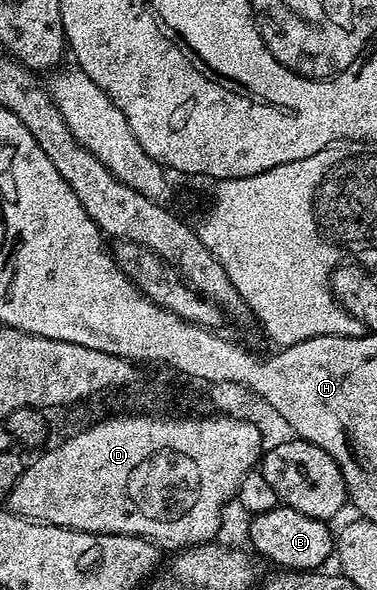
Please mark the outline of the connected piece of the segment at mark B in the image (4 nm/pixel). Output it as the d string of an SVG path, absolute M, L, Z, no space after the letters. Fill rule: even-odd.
M278 504L270 508L270 512L251 515L252 523L248 526L247 545L261 559L273 562L273 567L285 570L298 570L301 572L316 572L327 558L331 559L334 554L334 534L328 531L327 521L305 516L303 512L294 512L294 508Z

